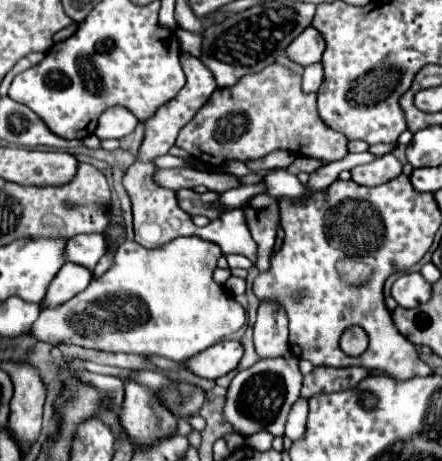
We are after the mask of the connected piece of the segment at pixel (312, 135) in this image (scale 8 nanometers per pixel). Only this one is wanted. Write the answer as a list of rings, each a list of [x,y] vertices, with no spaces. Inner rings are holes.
[[[271,64],[269,68],[265,68],[259,74],[245,76],[233,88],[217,90],[211,96],[211,100],[197,112],[197,116],[187,126],[181,128],[175,146],[183,148],[195,160],[199,160],[199,162],[203,162],[207,166],[213,166],[213,168],[217,164],[231,162],[231,160],[239,160],[239,162],[261,160],[273,150],[289,150],[289,152],[295,152],[295,154],[301,150],[303,156],[321,158],[321,160],[329,160],[329,162],[341,160],[347,154],[347,140],[345,140],[345,136],[341,136],[335,130],[329,130],[323,124],[323,120],[317,114],[315,100],[317,100],[317,94],[305,96],[301,92],[301,76],[293,74],[285,66]]]

